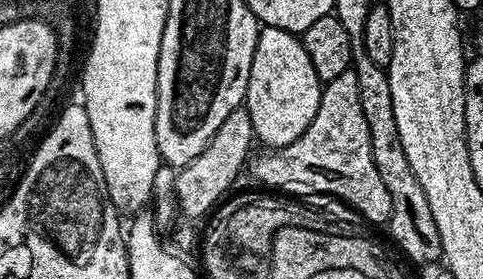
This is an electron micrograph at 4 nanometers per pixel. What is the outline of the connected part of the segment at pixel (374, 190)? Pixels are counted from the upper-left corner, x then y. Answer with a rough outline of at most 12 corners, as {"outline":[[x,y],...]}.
{"outline":[[353,68],[326,82],[289,146],[257,152],[264,185],[305,185],[380,226],[374,167]]}

